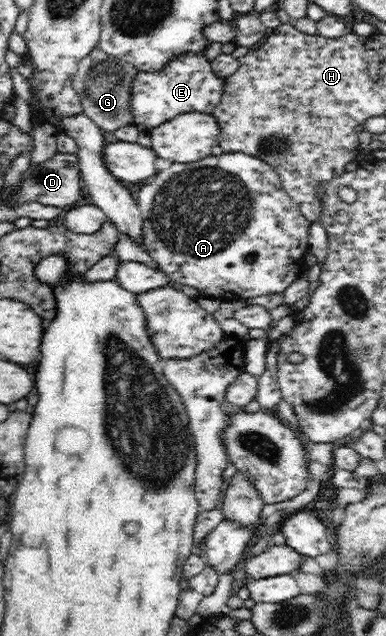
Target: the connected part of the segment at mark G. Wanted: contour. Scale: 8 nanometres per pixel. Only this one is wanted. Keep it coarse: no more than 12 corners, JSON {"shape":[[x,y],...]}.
{"shape":[[96,46],[72,85],[104,132],[133,124],[138,70]]}

